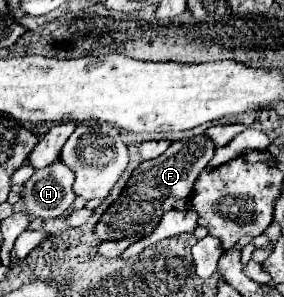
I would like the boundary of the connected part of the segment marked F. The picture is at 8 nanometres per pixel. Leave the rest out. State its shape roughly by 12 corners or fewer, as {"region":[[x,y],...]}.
{"region":[[206,136],[174,142],[132,172],[94,230],[152,234],[214,156]]}

